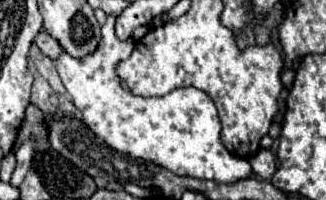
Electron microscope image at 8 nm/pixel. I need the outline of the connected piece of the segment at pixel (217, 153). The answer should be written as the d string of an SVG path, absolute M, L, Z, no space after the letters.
M109 16L101 28L99 48L83 60L75 60L63 52L57 60L61 80L71 96L71 102L81 110L83 122L103 138L107 146L119 154L141 158L167 168L179 176L193 176L217 182L237 182L249 178L251 166L247 160L227 152L219 138L219 116L213 100L197 88L177 88L159 98L141 98L123 90L115 72L121 60L127 60L135 48L135 40L121 42L115 36L115 16Z

